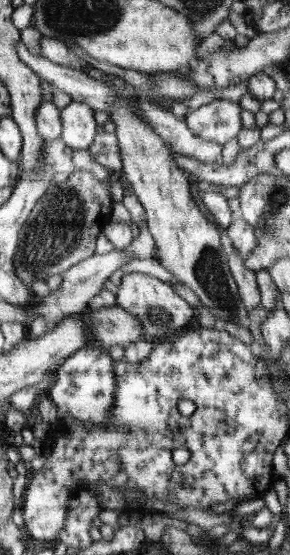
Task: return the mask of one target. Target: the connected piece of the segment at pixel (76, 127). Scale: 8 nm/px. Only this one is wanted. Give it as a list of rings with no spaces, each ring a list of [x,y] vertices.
[[[70,102],[60,111],[62,140],[74,151],[87,150],[97,134],[95,110],[86,103]]]

